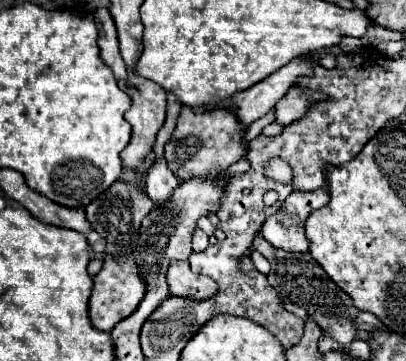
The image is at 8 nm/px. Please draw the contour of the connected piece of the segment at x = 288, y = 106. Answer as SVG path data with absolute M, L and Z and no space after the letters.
M290 88L274 106L274 114L280 126L286 126L288 122L294 122L296 118L302 118L306 112L308 102L314 100L324 100L322 94L316 94L312 90L298 90L298 88Z

